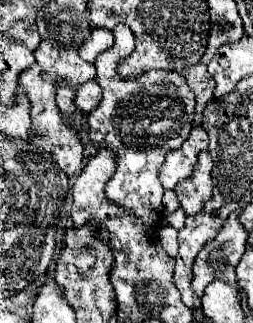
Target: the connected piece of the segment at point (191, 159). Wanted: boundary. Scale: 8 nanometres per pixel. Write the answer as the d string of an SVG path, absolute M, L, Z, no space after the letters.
M198 126L190 132L190 138L178 150L172 150L166 156L166 162L160 170L162 186L172 190L180 180L188 178L198 162L198 154L206 148L208 148L208 134L204 132L204 128Z

